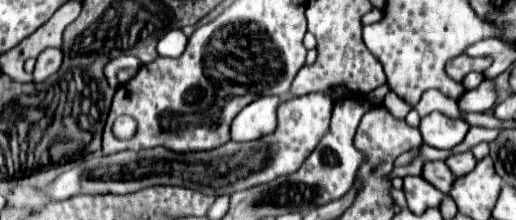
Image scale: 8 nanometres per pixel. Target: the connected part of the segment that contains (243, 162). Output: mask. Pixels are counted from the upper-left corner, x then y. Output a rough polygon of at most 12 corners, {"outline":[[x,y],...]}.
{"outline":[[320,92],[280,102],[278,128],[210,152],[92,156],[50,200],[172,184],[212,196],[296,172],[330,126]]}

